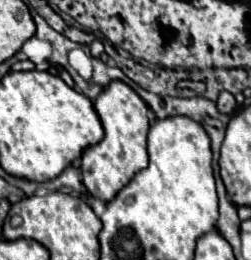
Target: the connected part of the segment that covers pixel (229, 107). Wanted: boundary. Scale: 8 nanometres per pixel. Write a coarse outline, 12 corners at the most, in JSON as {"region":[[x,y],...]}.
{"region":[[221,92],[217,108],[223,114],[233,114],[235,98],[231,92]]}

